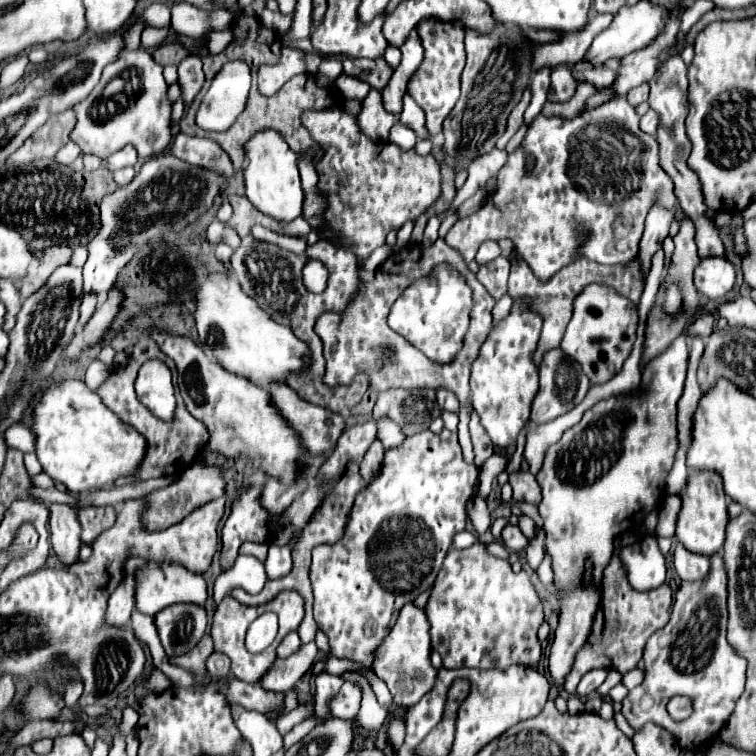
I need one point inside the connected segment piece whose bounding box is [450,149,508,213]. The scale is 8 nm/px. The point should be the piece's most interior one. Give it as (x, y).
(480, 169)

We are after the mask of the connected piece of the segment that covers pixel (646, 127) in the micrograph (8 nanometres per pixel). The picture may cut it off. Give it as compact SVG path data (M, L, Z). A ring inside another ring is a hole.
M652 109L640 119L640 129L644 133L650 133L650 135L656 135L656 125L660 123L660 117L656 117L656 113L652 113Z

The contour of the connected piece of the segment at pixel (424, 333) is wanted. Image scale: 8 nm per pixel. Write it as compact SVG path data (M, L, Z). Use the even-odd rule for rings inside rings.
M440 265L434 275L422 277L412 283L392 305L388 315L388 325L408 339L410 345L420 349L428 359L436 363L450 363L454 355L462 349L462 337L468 329L468 313L472 309L472 291L464 279Z

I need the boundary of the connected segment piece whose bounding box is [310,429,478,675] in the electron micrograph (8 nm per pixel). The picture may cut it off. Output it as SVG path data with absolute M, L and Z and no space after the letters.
M448 429L440 435L432 431L416 433L384 455L380 473L354 501L344 537L334 545L318 545L312 549L310 581L314 587L314 619L328 637L330 655L358 665L358 669L350 669L352 673L372 671L372 649L384 641L388 629L396 623L398 611L424 589L432 587L444 555L452 545L452 537L466 527L466 501L476 491L476 477L478 467L464 463L456 433Z

